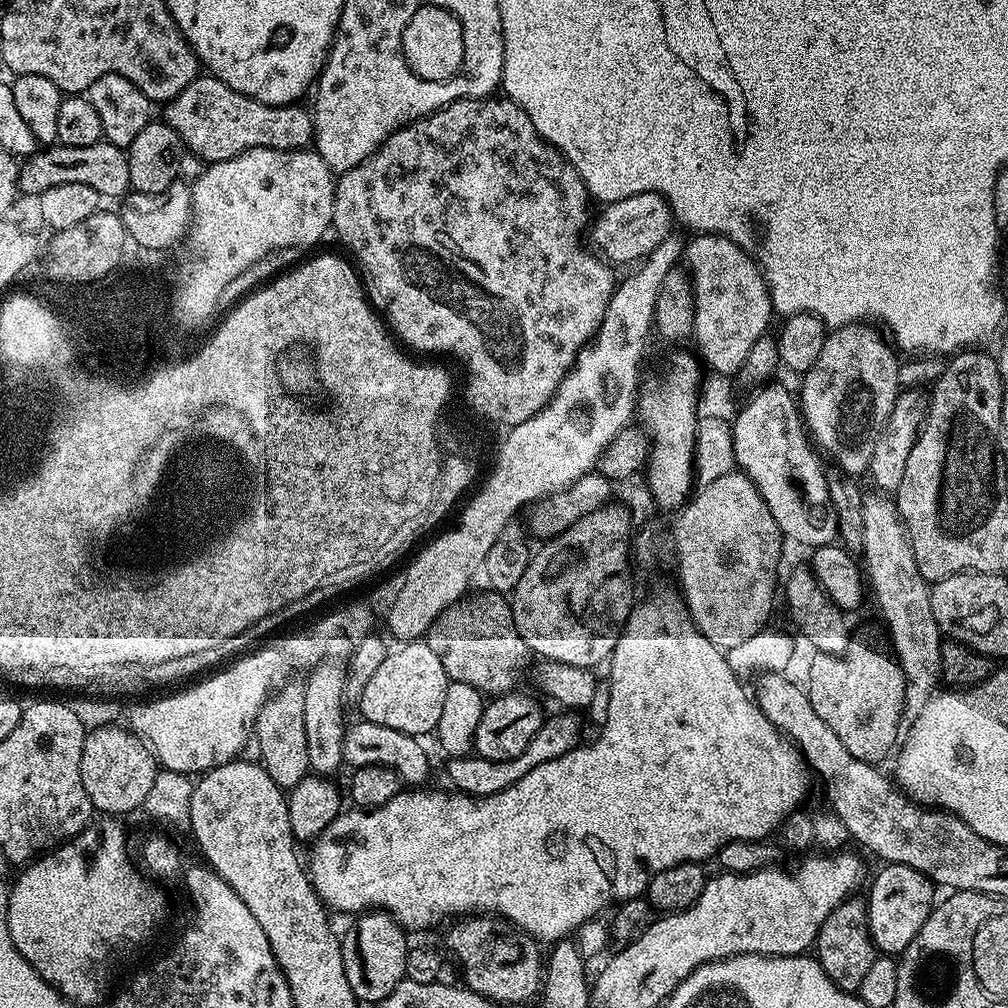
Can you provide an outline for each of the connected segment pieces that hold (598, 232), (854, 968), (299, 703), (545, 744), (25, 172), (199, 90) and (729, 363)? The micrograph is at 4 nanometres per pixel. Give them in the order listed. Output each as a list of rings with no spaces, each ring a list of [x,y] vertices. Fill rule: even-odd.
[[[645,189],[642,194],[620,197],[616,202],[605,205],[602,212],[593,217],[588,230],[588,240],[594,244],[593,249],[609,263],[619,264],[637,263],[652,253],[674,228],[674,217],[663,195],[655,189]]]
[[[849,898],[842,901],[822,922],[822,930],[816,936],[814,945],[815,959],[819,960],[822,970],[844,992],[859,993],[862,978],[877,958],[876,947],[872,944],[872,935],[868,932],[868,905],[863,899]]]
[[[289,682],[283,688],[271,693],[268,701],[260,707],[254,725],[254,744],[260,747],[259,759],[264,769],[282,789],[291,790],[310,775],[306,754],[306,702],[304,684]]]
[[[560,710],[557,713],[557,716],[549,715],[545,719],[538,734],[534,734],[534,738],[530,738],[530,746],[526,746],[526,750],[522,750],[522,754],[518,754],[518,758],[487,760],[475,754],[451,757],[447,761],[449,764],[444,768],[449,782],[452,783],[449,785],[455,791],[463,792],[465,796],[498,794],[502,790],[514,786],[514,782],[526,778],[526,774],[530,774],[530,770],[534,770],[534,766],[542,766],[542,762],[562,758],[562,754],[581,747],[580,731],[584,728],[583,722],[580,721],[581,713],[576,710]]]
[[[101,142],[94,146],[78,147],[55,144],[37,151],[20,167],[20,191],[23,195],[32,195],[32,198],[44,193],[50,186],[77,182],[83,182],[85,186],[91,186],[94,190],[98,190],[98,194],[102,198],[127,196],[132,186],[127,151],[107,142]]]
[[[207,74],[197,75],[190,86],[186,86],[174,97],[163,105],[163,123],[169,124],[184,143],[185,149],[196,156],[201,156],[204,162],[229,160],[240,156],[246,150],[255,148],[269,148],[270,150],[294,150],[295,148],[308,148],[313,143],[312,114],[306,107],[300,108],[299,103],[294,104],[263,104],[246,94],[238,94],[238,90],[230,90],[226,82],[217,76]]]
[[[696,234],[691,238],[693,240],[689,242],[684,256],[688,259],[687,271],[694,274],[696,290],[694,344],[700,347],[699,359],[707,367],[709,364],[708,368],[713,373],[732,378],[737,375],[740,367],[746,362],[750,348],[769,331],[768,323],[771,322],[772,316],[774,317],[774,309],[768,293],[768,283],[765,282],[764,273],[760,271],[760,266],[755,259],[743,252],[733,240],[715,234]]]

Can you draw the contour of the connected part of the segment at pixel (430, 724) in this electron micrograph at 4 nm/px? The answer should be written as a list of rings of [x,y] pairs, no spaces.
[[[423,639],[401,643],[393,652],[391,649],[385,655],[382,666],[378,666],[374,674],[370,674],[370,682],[366,682],[366,690],[362,690],[362,698],[358,702],[359,715],[370,722],[378,722],[378,726],[390,726],[390,730],[402,730],[411,736],[424,738],[427,732],[428,735],[435,733],[439,726],[449,683],[438,654],[434,654],[434,650],[430,650],[430,646]]]

